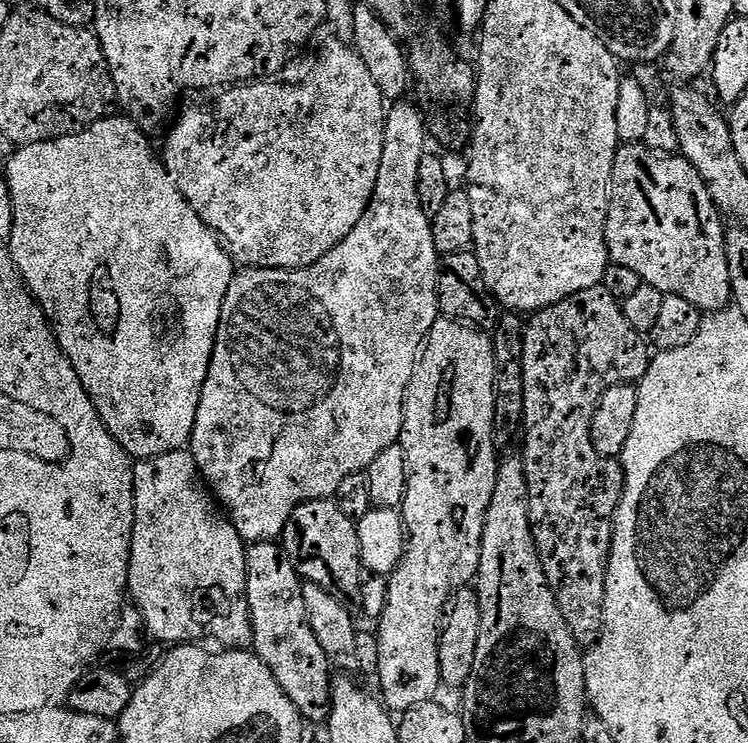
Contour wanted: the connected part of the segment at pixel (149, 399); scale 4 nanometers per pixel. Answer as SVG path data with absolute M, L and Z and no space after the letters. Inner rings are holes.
M109 114L70 136L17 147L6 165L6 179L14 204L14 230L12 237L6 241L6 247L12 254L16 271L27 284L29 292L35 296L37 304L44 309L44 315L56 334L56 341L74 366L109 434L124 447L129 457L136 460L148 460L152 456L181 451L191 441L200 391L208 377L226 290L230 290L234 275L234 261L220 237L206 227L202 218L198 218L196 211L188 205L188 199L180 193L172 175L164 167L163 159L144 136L147 136L145 129L138 127L127 116Z

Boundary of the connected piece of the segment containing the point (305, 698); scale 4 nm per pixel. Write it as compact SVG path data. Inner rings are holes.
M252 542L247 545L246 590L249 614L252 617L253 640L256 655L270 666L282 690L294 702L305 721L327 721L330 711L330 665L306 614L302 598L304 584L296 573L283 547L276 542Z

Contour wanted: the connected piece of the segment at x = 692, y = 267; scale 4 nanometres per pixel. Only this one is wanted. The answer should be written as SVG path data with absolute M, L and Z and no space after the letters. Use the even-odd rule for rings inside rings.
M642 142L625 143L616 151L606 218L606 242L611 263L630 267L641 276L643 283L654 286L666 296L686 298L686 302L700 309L701 313L718 312L729 307L732 300L723 223L722 213L710 198L704 180L684 156L650 150Z

